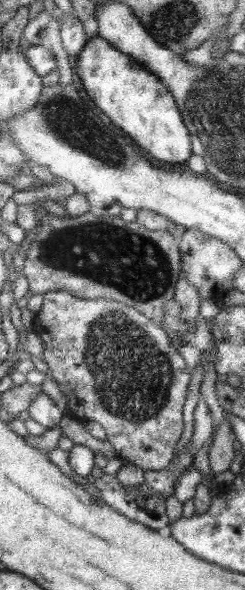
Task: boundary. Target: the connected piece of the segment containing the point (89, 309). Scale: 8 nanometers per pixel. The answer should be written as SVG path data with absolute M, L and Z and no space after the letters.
M53 291L44 296L40 311L36 313L33 320L34 331L41 336L44 343L42 359L50 369L53 381L58 384L62 395L66 398L66 409L69 409L75 416L84 421L97 421L105 430L106 440L114 447L118 458L122 458L128 463L142 470L159 471L163 469L167 462L174 457L174 449L177 442L181 440L181 407L187 395L187 385L189 385L189 373L183 365L183 359L177 352L177 348L169 345L169 339L161 327L157 327L151 319L147 319L140 311L133 309L133 306L123 305L121 302L109 301L109 299L84 299L77 298L67 291Z

